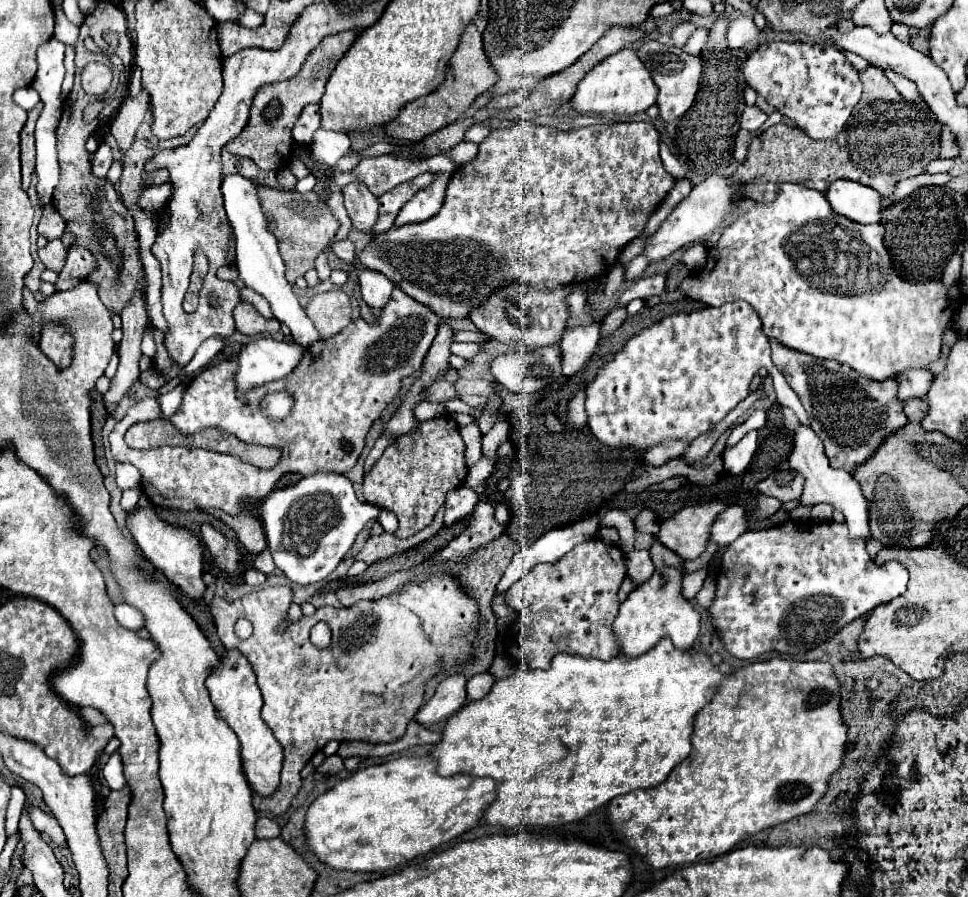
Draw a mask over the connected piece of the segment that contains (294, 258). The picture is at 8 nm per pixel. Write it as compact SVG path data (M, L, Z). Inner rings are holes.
M275 189L275 237L281 249L281 257L287 265L287 281L295 285L297 277L303 277L313 267L315 257L329 245L339 229L339 221L325 209L325 201L317 193L297 193Z

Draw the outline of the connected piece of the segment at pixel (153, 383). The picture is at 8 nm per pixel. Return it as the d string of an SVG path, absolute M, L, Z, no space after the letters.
M153 368L141 372L139 380L151 389L159 389L164 384L164 379Z

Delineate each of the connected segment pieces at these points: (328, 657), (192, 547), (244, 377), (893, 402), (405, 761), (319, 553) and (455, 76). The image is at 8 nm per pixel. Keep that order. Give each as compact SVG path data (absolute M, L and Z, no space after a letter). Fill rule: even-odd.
M433 575L433 577L425 577L425 579L419 579L415 583L409 583L405 587L401 587L397 593L389 595L389 597L381 597L377 601L361 601L349 609L333 609L333 607L321 607L315 611L315 615L311 617L301 617L299 621L291 621L283 631L279 627L283 627L285 623L285 617L287 617L287 609L289 609L293 599L293 592L289 586L272 586L265 587L261 591L255 591L255 593L247 593L243 595L241 599L237 601L225 601L223 597L213 597L209 601L209 609L215 617L215 625L217 625L217 635L219 639L223 641L225 647L235 647L239 649L243 655L247 655L251 667L256 675L257 685L261 691L263 697L263 707L261 709L262 719L269 725L273 731L277 741L283 745L283 751L285 751L285 763L283 763L283 771L281 771L281 785L279 789L273 793L273 795L267 795L267 797L261 797L253 791L253 807L259 815L271 815L271 817L277 817L277 815L283 815L289 805L291 805L291 799L297 795L299 787L301 787L301 769L303 765L317 753L325 747L327 741L331 739L337 739L337 741L363 741L363 743L371 743L371 745L381 745L381 743L393 743L397 739L401 739L407 731L407 725L409 721L415 717L415 711L419 709L421 701L423 701L423 687L425 683L429 681L429 677L433 677L435 673L439 673L441 669L445 667L451 667L453 663L457 661L467 661L471 651L473 651L473 641L475 641L475 629L477 629L477 603L473 599L469 599L463 591L459 591L459 585L455 583L455 579L447 577L447 575ZM237 619L247 619L253 623L253 635L249 639L239 639L235 635L235 621ZM317 621L325 621L329 623L329 627L333 629L333 645L329 649L317 649L311 641L309 641L309 631L311 627L317 623Z
M139 507L127 517L127 529L131 531L135 543L143 551L143 555L165 573L165 577L181 589L181 593L193 601L203 599L205 595L205 583L201 579L203 575L203 549L199 539L189 533L183 527L173 527L159 519L155 507Z
M273 337L251 341L239 353L239 391L243 393L255 385L285 377L299 365L303 351L305 349L293 341L279 341Z
M771 339L771 359L787 379L789 387L799 395L813 431L825 443L825 453L833 467L853 471L855 463L863 463L863 459L867 459L867 455L871 455L891 431L897 431L907 423L903 405L895 397L895 379L871 381L863 375L855 375L847 365L803 355L801 351L783 347L775 339Z
M399 757L381 765L357 769L351 777L319 795L305 815L305 847L335 871L387 871L473 829L479 823L483 809L493 799L495 781L489 777L441 777L435 773L435 763L429 757Z
M317 471L315 475L303 477L299 483L279 489L279 491L273 491L259 501L247 501L245 511L253 511L257 515L257 519L261 521L261 525L265 529L267 547L273 555L275 565L287 575L287 579L291 583L297 583L297 585L309 585L309 583L323 581L331 571L335 571L339 561L349 553L359 531L367 523L377 521L377 517L381 513L375 505L359 503L351 481L345 475L339 475L333 471Z
M473 23L467 25L459 39L459 47L447 65L445 81L429 95L407 103L407 107L403 107L399 111L399 115L385 125L385 133L393 139L421 141L423 137L439 131L441 127L451 125L457 119L461 119L467 113L467 109L471 107L471 103L495 83L495 71L491 71L481 43L483 41L481 41L481 33L477 31L477 27Z

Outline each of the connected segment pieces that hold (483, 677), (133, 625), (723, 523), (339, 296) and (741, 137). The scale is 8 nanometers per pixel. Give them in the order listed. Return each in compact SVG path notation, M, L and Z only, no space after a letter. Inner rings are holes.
M488 671L471 677L467 682L467 701L482 699L485 693L489 693L493 683L495 683L495 677Z
M125 603L115 605L113 615L119 621L119 625L123 625L125 629L135 631L135 629L143 627L143 615L139 615L139 611L135 607L131 607L131 605L125 605Z
M731 505L717 515L709 531L709 543L717 547L731 545L743 531L747 531L747 511L741 505Z
M331 289L315 295L305 307L305 313L313 321L321 339L327 339L339 333L351 321L351 303L341 289Z
M743 129L737 133L737 139L735 139L735 153L737 153L737 159L739 159L739 161L745 161L747 147L749 147L749 141L751 141L753 135L757 135L757 133L753 133L753 131L743 131Z

